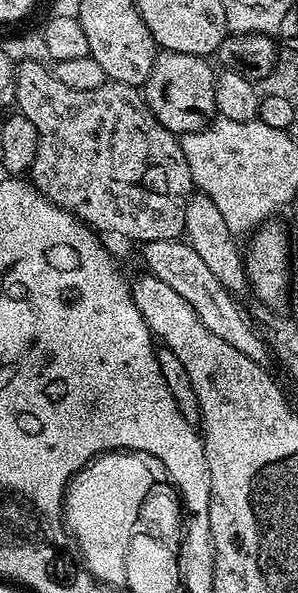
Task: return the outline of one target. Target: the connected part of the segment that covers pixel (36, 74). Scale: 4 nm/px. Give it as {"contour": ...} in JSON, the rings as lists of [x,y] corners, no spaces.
{"contour":[[[40,59],[25,60],[16,66],[16,104],[18,112],[30,119],[38,130],[38,155],[34,155],[34,163],[30,170],[30,180],[33,187],[46,199],[50,199],[58,207],[62,207],[67,213],[72,213],[79,221],[83,221],[89,229],[97,234],[117,233],[120,237],[129,237],[132,241],[143,243],[157,241],[158,239],[177,239],[185,232],[187,203],[194,194],[190,167],[186,167],[186,155],[182,155],[177,134],[172,133],[150,111],[150,107],[144,101],[141,90],[135,85],[118,83],[105,80],[102,87],[94,87],[94,91],[74,91],[74,87],[66,87],[55,77],[51,68]]]}

